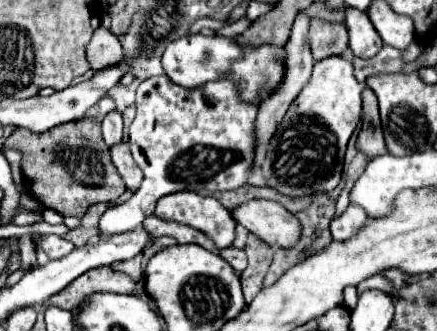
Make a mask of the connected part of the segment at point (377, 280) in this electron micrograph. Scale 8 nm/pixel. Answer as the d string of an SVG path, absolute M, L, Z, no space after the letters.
M379 273L379 275L373 275L373 277L369 277L369 279L365 279L359 287L357 287L357 291L361 293L361 291L365 291L365 289L381 289L381 291L385 291L385 293L393 293L395 289L391 287L391 283Z

